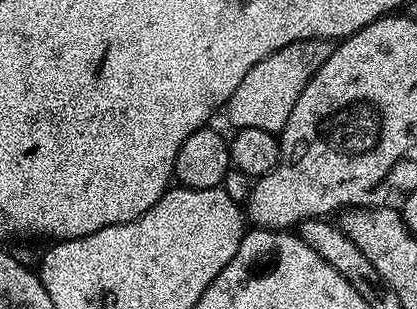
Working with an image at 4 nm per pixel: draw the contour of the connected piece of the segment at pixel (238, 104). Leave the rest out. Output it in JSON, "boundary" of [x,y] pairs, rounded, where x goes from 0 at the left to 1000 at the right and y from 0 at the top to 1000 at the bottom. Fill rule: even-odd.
{"boundary":[[[715,129],[614,201],[614,214],[585,239],[576,278],[556,291],[556,317],[542,333],[537,372],[552,385],[554,417],[602,414],[674,430],[691,395],[691,369],[700,369],[700,343],[710,343],[710,317],[719,317],[729,278],[739,278],[758,227],[801,172],[801,159],[803,146],[789,129]]]}

